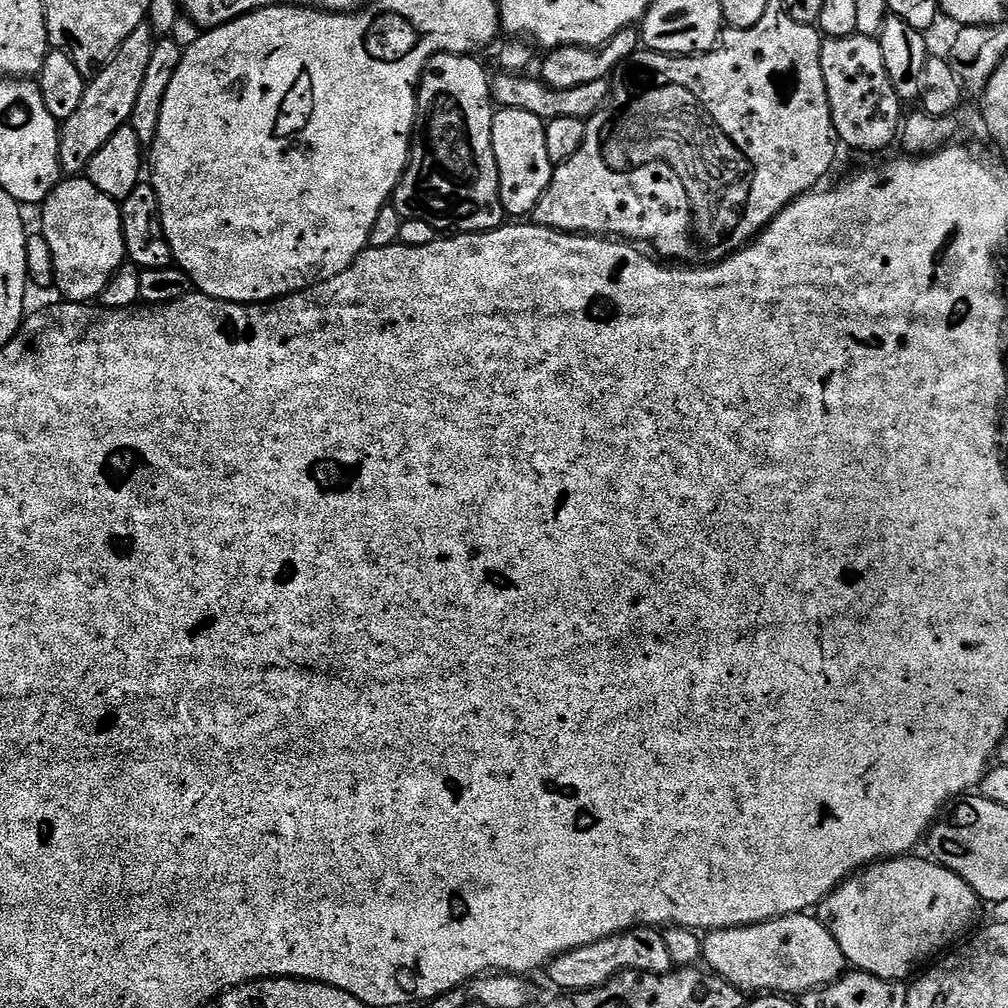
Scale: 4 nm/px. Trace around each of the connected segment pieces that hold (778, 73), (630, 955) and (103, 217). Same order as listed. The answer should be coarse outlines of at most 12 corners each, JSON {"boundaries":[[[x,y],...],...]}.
{"boundaries":[[[779,3],[672,62],[704,102],[628,166],[605,102],[531,223],[717,264],[838,141],[821,33]],[[642,927],[556,956],[571,994],[619,972],[673,971],[663,931]],[[64,178],[42,207],[55,287],[99,301],[126,260],[120,204]]]}

